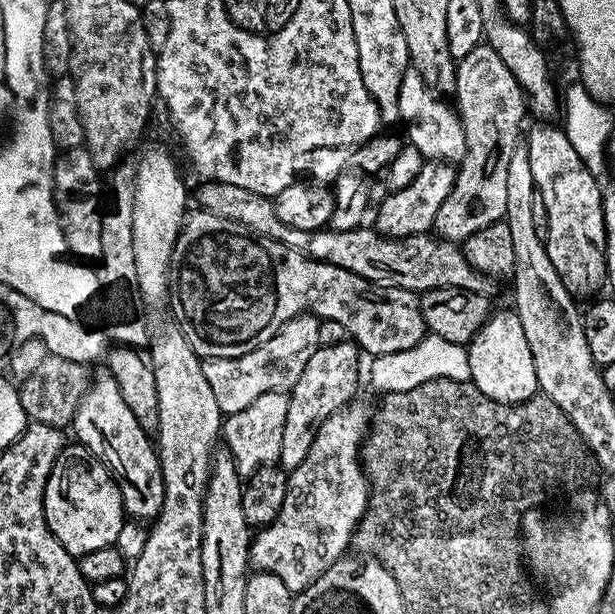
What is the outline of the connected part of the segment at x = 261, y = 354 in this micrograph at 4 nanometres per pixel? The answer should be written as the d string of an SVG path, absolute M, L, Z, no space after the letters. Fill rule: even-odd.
M295 316L274 336L267 338L267 342L247 354L235 358L210 356L202 359L201 369L215 394L215 402L219 402L219 410L223 414L247 410L259 394L292 389L293 384L299 382L299 374L307 370L307 362L311 362L311 354L315 354L319 346L320 325L321 321L316 316Z

